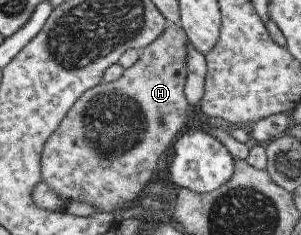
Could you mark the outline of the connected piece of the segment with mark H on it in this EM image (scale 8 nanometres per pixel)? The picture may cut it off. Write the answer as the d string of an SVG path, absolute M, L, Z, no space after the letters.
M167 23L164 33L147 46L144 46L140 50L140 56L137 57L137 60L128 69L124 69L123 74L117 80L105 84L100 82L98 85L88 88L73 102L73 106L67 111L59 126L57 126L53 134L44 142L39 161L40 180L53 191L53 194L57 195L57 198L60 198L65 204L77 201L92 206L95 211L99 211L100 213L112 213L114 210L126 206L143 194L141 191L150 182L151 174L153 174L155 166L159 162L158 156L165 152L165 148L169 146L169 143L173 142L173 140L187 129L186 122L189 117L186 116L185 108L187 108L188 102L184 95L184 84L186 81L184 58L187 43L189 42L187 42L185 33L179 25Z

